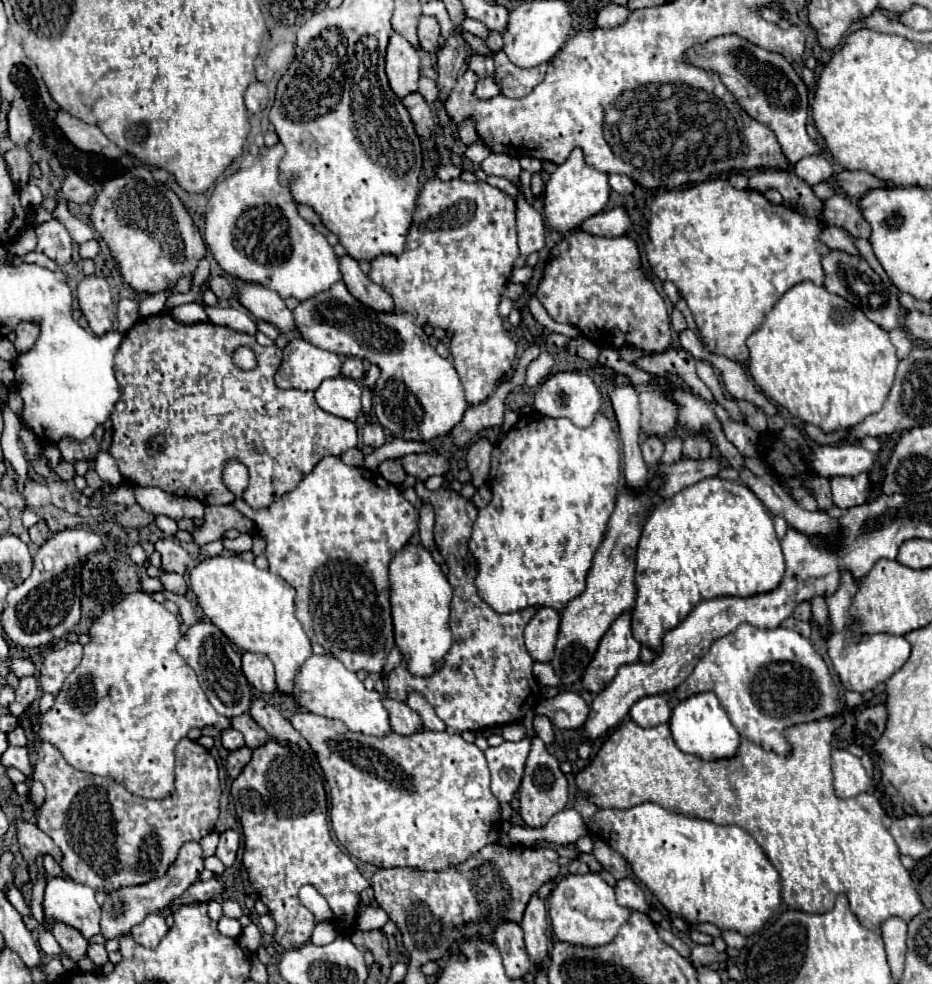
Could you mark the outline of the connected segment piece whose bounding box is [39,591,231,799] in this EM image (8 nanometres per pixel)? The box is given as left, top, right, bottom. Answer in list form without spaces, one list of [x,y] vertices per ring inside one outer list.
[[[137,591],[137,593],[131,593],[131,595],[127,595],[125,599],[121,599],[121,601],[119,601],[117,605],[113,605],[111,609],[103,611],[103,613],[93,621],[93,625],[91,625],[91,629],[89,629],[89,639],[91,639],[91,641],[83,647],[83,659],[81,659],[81,663],[79,663],[79,665],[75,667],[75,671],[65,679],[63,689],[57,693],[55,705],[53,705],[47,713],[43,713],[43,717],[41,717],[41,721],[39,721],[39,735],[41,735],[43,741],[55,745],[55,747],[63,753],[65,761],[67,761],[71,767],[75,767],[75,769],[79,769],[79,771],[85,771],[85,773],[111,777],[111,779],[123,783],[133,795],[139,795],[139,797],[145,797],[145,799],[163,799],[163,797],[167,797],[167,795],[173,791],[173,763],[175,763],[175,755],[173,755],[173,753],[175,753],[175,745],[189,733],[189,729],[193,729],[193,727],[203,729],[203,727],[207,727],[207,725],[213,725],[217,731],[225,731],[227,727],[231,727],[231,723],[229,723],[229,719],[227,719],[225,715],[219,715],[219,713],[211,707],[211,703],[209,703],[205,691],[199,687],[199,681],[197,681],[195,671],[193,671],[193,669],[185,663],[185,659],[175,651],[175,645],[177,645],[177,641],[181,639],[181,629],[179,629],[177,617],[171,615],[161,603],[153,601],[151,595]]]

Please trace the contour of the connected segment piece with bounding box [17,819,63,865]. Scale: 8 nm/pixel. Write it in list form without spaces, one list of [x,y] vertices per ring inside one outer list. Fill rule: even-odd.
[[[19,819],[17,837],[19,837],[19,851],[23,855],[25,865],[33,865],[33,861],[37,861],[43,855],[51,855],[57,863],[63,859],[63,853],[59,851],[59,847],[55,847],[53,839],[45,835],[35,823]]]

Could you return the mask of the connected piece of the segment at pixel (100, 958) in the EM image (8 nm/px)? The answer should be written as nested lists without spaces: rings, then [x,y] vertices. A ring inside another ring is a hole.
[[[91,943],[89,945],[89,949],[87,949],[87,957],[97,965],[97,967],[101,967],[101,965],[105,965],[109,959],[107,959],[107,951],[105,951],[105,947],[103,945],[95,945],[95,943]]]

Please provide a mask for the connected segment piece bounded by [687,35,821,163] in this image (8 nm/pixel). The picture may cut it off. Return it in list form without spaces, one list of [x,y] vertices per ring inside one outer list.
[[[723,35],[715,37],[705,45],[695,45],[687,53],[689,61],[719,73],[721,81],[727,85],[727,89],[735,95],[739,105],[759,123],[767,125],[775,135],[789,157],[791,163],[797,163],[803,157],[809,155],[821,155],[821,145],[807,135],[805,123],[807,123],[807,87],[797,77],[791,63],[787,63],[781,55],[765,51],[737,35]]]

